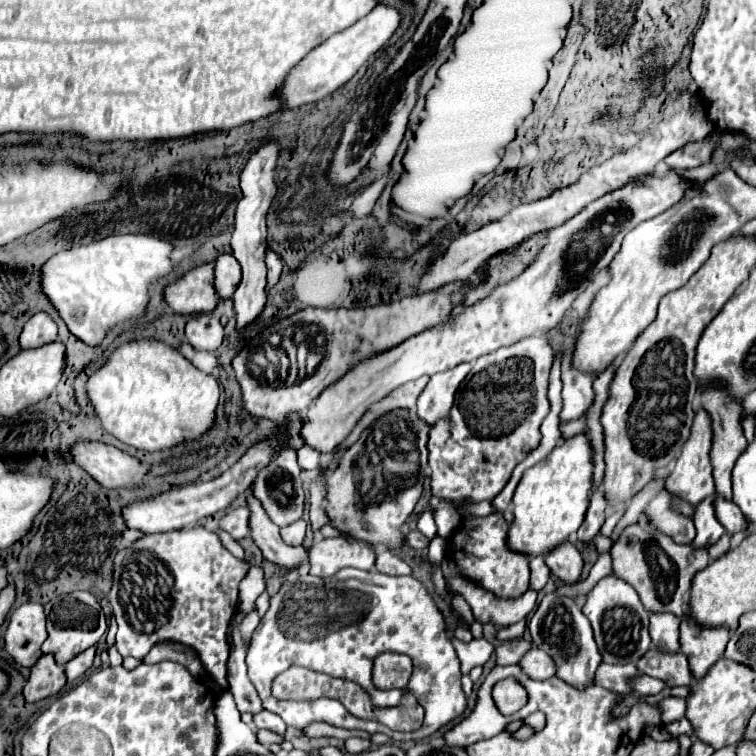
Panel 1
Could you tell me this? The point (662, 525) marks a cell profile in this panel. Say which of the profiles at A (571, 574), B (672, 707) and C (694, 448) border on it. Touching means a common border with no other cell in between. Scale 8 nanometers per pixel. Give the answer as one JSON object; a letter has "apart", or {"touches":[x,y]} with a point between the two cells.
{"A":"apart","B":"apart","C":{"touches":[668,493]}}

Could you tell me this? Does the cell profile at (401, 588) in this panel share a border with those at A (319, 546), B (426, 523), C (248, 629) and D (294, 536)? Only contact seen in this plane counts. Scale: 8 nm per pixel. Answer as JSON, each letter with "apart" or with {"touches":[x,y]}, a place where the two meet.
{"A":{"touches":[323,577]},"B":"apart","C":{"touches":[253,633]},"D":"apart"}

